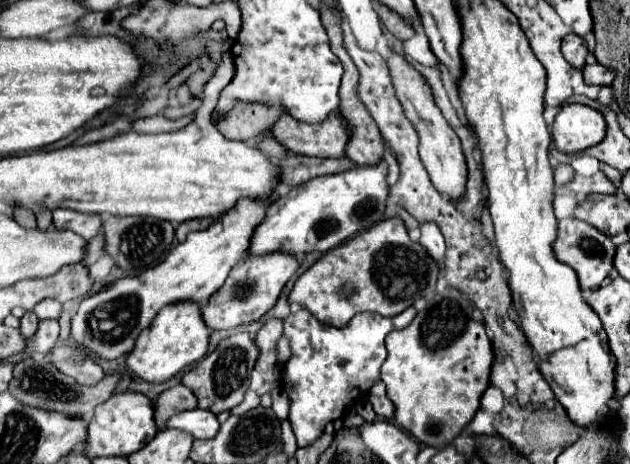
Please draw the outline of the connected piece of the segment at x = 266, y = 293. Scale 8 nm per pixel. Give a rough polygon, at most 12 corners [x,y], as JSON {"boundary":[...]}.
{"boundary":[[291,253],[247,255],[203,307],[235,329],[275,307],[297,269]]}

